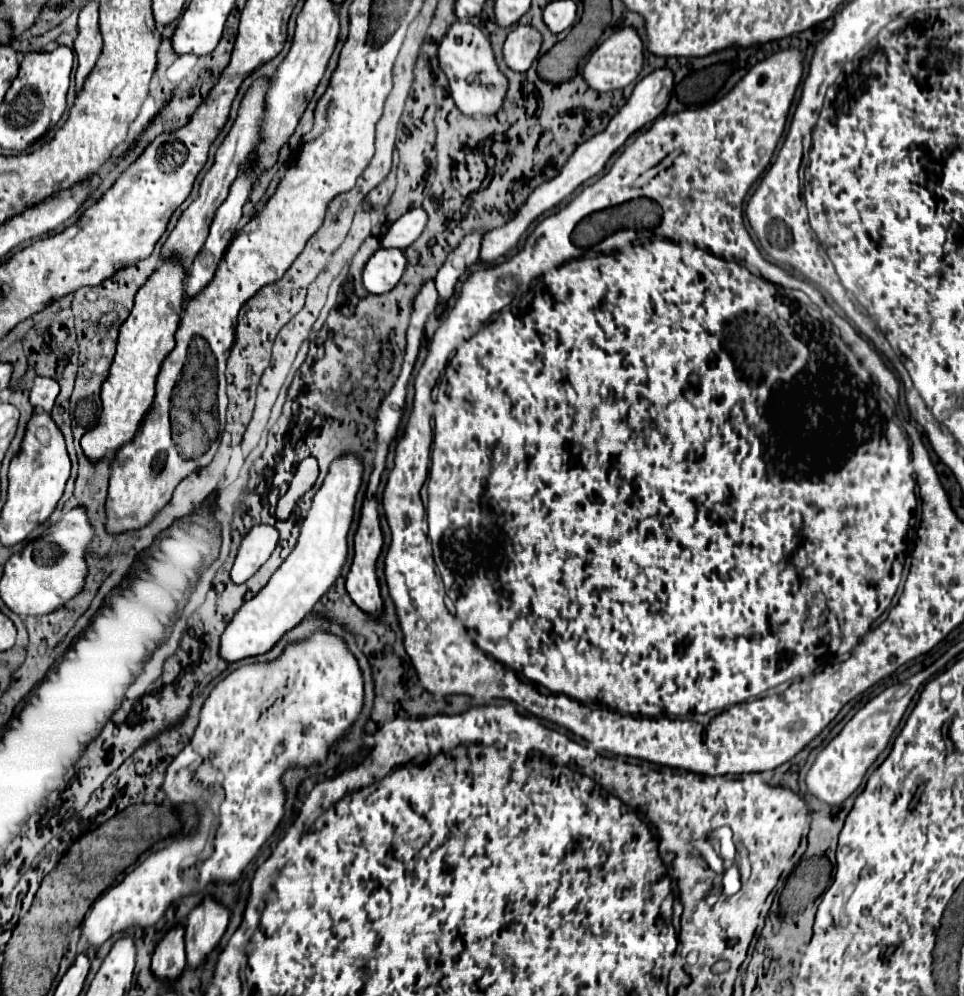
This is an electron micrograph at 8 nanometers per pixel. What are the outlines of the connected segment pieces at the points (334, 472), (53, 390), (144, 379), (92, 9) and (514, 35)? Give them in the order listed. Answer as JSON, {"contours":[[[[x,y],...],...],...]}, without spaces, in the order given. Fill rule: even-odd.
{"contours":[[[[342,455],[330,465],[330,473],[326,475],[320,491],[312,501],[312,509],[302,523],[296,549],[272,575],[268,585],[254,599],[246,601],[226,627],[220,641],[220,655],[228,663],[268,653],[312,611],[314,603],[336,581],[346,561],[346,535],[354,517],[354,501],[360,483],[362,463],[356,455]]],[[[36,377],[32,389],[30,389],[30,403],[36,411],[52,411],[54,401],[60,393],[60,387],[50,377]]],[[[164,261],[164,265],[160,265],[156,269],[156,273],[150,277],[150,281],[136,293],[134,309],[132,309],[130,317],[120,327],[116,355],[114,355],[108,379],[102,385],[102,415],[100,415],[100,421],[80,441],[82,451],[84,451],[84,455],[88,457],[90,463],[100,463],[102,459],[112,461],[116,457],[116,453],[122,449],[122,445],[126,445],[134,439],[146,411],[150,409],[152,399],[154,399],[156,375],[160,371],[160,365],[162,365],[164,357],[174,349],[174,333],[178,329],[180,313],[182,313],[182,305],[184,305],[184,281],[186,281],[184,269],[176,263],[172,263],[172,261]]],[[[98,1],[86,3],[78,15],[78,37],[74,39],[74,51],[78,57],[76,89],[82,89],[86,75],[92,71],[96,59],[102,53],[102,35],[98,29]]],[[[528,25],[514,27],[502,49],[506,65],[518,73],[528,71],[540,51],[540,37],[542,35],[534,27]]]]}

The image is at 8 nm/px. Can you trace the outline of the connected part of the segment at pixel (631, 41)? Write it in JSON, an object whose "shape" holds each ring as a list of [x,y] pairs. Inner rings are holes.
{"shape":[[[634,29],[614,31],[604,43],[600,43],[590,53],[590,57],[586,59],[586,63],[580,69],[580,75],[584,77],[586,85],[598,93],[622,89],[622,87],[630,85],[632,81],[636,81],[636,77],[642,69],[642,53],[644,53],[644,45],[642,45],[642,39],[638,37],[638,33]]]}

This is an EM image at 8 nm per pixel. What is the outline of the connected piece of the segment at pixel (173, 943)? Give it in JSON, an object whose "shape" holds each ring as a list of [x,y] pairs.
{"shape":[[[184,925],[168,929],[156,943],[152,955],[152,971],[160,979],[174,979],[186,967],[184,955]]]}

